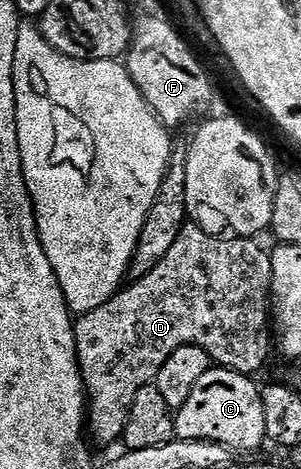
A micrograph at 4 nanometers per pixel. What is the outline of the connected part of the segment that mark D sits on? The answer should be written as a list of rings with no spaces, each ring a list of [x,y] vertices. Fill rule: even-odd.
[[[188,223],[180,231],[176,243],[172,243],[168,255],[164,255],[164,259],[160,259],[160,263],[156,263],[156,267],[152,271],[148,271],[148,275],[144,275],[144,279],[127,284],[125,288],[115,293],[112,299],[108,299],[108,303],[104,303],[104,307],[96,307],[96,311],[81,314],[74,321],[74,341],[78,344],[78,367],[82,371],[82,383],[85,392],[88,394],[88,433],[95,446],[97,446],[96,444],[110,445],[113,441],[121,442],[123,440],[128,415],[132,411],[132,399],[136,399],[136,394],[144,386],[157,382],[160,367],[164,367],[168,355],[172,355],[172,351],[176,351],[176,347],[184,347],[185,345],[204,347],[204,351],[208,351],[211,362],[215,366],[231,369],[237,373],[258,375],[258,372],[265,367],[266,360],[270,357],[270,349],[272,353],[270,280],[273,273],[272,263],[270,262],[271,254],[266,249],[265,251],[262,250],[257,245],[258,243],[254,239],[233,235],[213,237],[203,231],[199,225]]]

